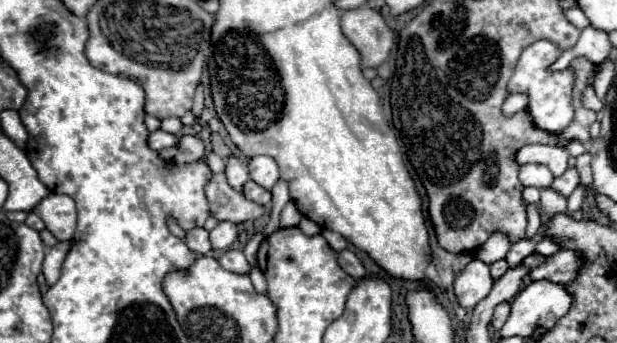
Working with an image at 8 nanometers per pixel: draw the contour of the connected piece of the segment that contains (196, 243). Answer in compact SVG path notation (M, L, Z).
M191 229L185 233L185 245L195 253L195 255L207 255L211 251L209 243L209 233L205 229Z

